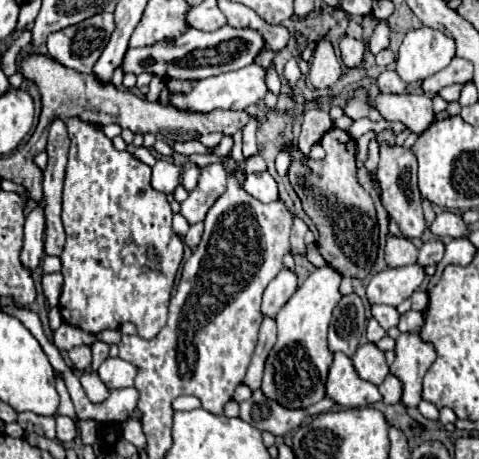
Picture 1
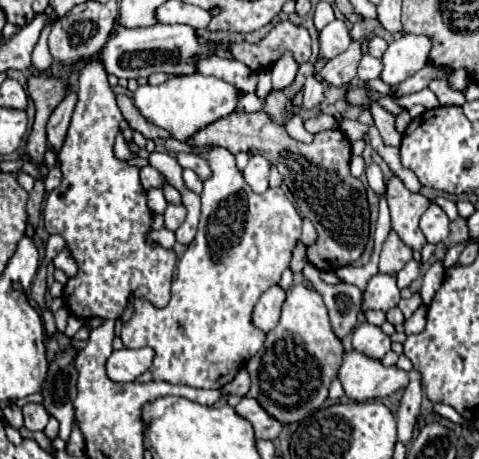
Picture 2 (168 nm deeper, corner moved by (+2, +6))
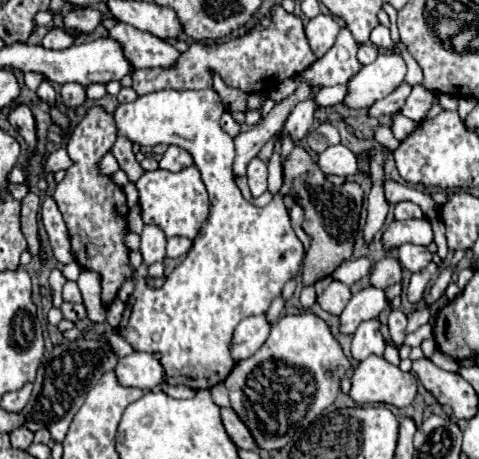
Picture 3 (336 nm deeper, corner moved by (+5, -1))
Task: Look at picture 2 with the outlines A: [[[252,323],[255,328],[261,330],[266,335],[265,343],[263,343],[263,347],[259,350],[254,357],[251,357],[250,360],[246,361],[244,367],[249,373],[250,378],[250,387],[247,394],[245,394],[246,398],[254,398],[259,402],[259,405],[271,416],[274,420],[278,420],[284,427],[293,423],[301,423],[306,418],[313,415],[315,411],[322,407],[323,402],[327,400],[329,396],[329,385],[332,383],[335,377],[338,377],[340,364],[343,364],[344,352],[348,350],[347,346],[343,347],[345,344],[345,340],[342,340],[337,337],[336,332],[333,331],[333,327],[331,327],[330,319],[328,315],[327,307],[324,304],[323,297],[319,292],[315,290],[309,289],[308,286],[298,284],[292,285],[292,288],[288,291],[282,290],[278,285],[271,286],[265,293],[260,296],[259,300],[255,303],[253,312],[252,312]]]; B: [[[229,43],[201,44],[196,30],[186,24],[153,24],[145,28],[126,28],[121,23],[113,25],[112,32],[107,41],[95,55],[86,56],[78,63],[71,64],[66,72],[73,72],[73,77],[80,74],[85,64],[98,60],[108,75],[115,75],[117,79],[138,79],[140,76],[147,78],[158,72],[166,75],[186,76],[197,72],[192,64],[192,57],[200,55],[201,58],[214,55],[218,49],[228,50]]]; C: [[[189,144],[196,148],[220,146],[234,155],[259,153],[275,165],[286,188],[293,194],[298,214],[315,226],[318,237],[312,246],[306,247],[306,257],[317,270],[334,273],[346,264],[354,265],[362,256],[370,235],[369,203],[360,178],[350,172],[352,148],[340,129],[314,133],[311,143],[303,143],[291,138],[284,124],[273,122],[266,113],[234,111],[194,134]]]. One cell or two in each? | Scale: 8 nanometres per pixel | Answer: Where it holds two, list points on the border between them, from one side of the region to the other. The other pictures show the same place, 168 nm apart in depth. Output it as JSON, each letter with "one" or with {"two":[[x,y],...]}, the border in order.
{"A":{"two":[[286,291],[278,322],[266,335]]},"B":"one","C":"one"}

